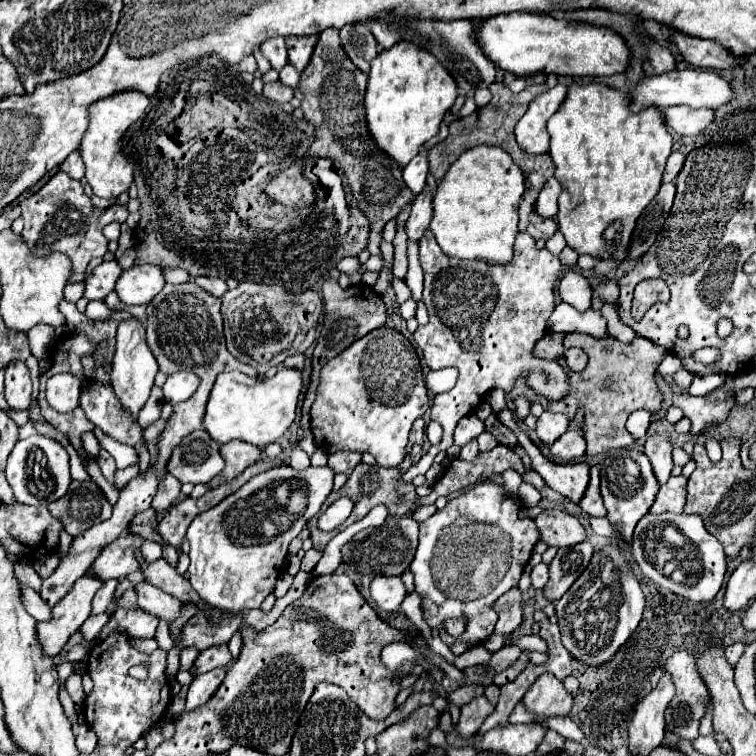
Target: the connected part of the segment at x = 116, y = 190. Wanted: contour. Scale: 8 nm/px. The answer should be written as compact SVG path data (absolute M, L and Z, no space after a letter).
M123 91L117 95L105 97L101 101L95 101L95 105L91 105L91 123L81 141L79 151L87 167L85 179L91 185L93 195L103 199L115 199L131 187L133 169L119 149L119 139L129 129L129 125L133 125L139 117L143 117L147 105L149 105L149 97L141 91Z

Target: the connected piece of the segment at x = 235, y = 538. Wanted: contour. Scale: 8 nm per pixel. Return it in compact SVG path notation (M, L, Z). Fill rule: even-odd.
M283 465L267 469L251 477L251 481L227 495L219 505L197 515L187 529L187 541L191 545L189 583L197 595L207 605L225 611L259 607L275 589L289 543L301 533L303 525L319 513L331 493L333 475L329 467L297 471L291 465ZM251 519L257 519L253 531Z

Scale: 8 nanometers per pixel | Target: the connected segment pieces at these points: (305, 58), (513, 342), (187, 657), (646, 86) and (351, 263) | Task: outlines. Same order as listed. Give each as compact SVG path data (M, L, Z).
M307 35L307 37L287 37L288 62L297 69L303 71L311 59L311 53L315 49L317 35Z
M427 229L419 241L419 261L425 271L423 303L429 311L429 323L419 325L413 339L431 369L457 367L459 379L451 391L435 395L433 399L431 419L443 427L443 441L429 447L419 463L401 475L403 481L411 481L413 477L427 473L435 455L453 445L457 421L473 413L491 389L503 389L509 393L519 377L537 373L543 379L549 379L551 401L561 399L567 391L565 369L561 365L555 367L555 361L535 359L531 355L535 341L545 335L547 315L555 307L553 283L561 275L559 257L549 253L545 247L537 249L531 235L519 233L515 257L509 265L463 261L447 257L439 249L431 229Z
M186 647L180 653L180 667L179 670L188 671L193 666L194 660L199 654L199 650L194 647Z
M687 67L683 71L675 69L671 73L663 73L657 77L645 77L631 93L633 99L633 111L641 111L647 105L657 105L657 107L671 107L671 105L687 105L693 109L719 109L721 105L727 105L727 101L731 101L733 97L733 89L731 83L725 81L717 71L711 69L695 69L695 67Z
M345 257L345 259L341 259L341 261L337 263L337 269L339 269L341 273L351 275L351 281L353 281L353 283L359 283L359 281L361 281L361 273L359 273L359 261L357 261L355 257Z

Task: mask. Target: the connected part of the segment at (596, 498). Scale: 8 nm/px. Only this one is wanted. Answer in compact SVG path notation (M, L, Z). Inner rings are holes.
M597 465L591 467L591 479L587 485L587 493L585 497L579 501L579 507L595 517L603 517L605 515L605 507L600 493L600 468Z

